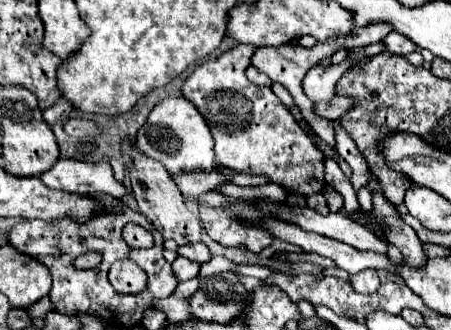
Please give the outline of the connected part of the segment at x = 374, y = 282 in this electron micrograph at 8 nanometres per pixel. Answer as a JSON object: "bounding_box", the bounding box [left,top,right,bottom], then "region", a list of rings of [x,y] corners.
{"bounding_box":[349,269,381,293],"region":[[[367,269],[367,271],[361,271],[357,275],[351,275],[349,281],[355,287],[355,291],[361,291],[361,293],[371,293],[371,291],[375,291],[381,285],[375,269],[371,269],[371,271]]]}

